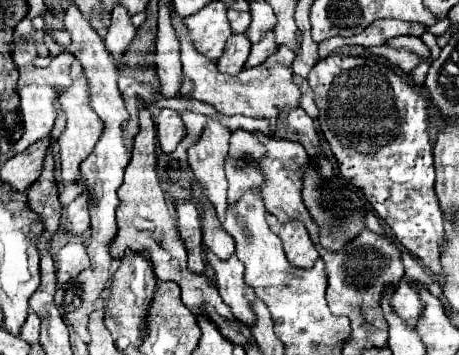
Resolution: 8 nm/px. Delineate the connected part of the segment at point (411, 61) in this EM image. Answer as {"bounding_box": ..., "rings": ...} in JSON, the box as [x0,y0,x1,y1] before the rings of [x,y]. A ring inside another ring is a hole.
{"bounding_box":[367,46,423,74],"rings":[[[389,46],[367,48],[367,52],[375,54],[375,56],[383,56],[383,58],[387,58],[391,64],[399,66],[405,74],[409,74],[417,64],[423,62],[417,54],[413,54],[413,52],[409,52],[409,50],[395,50],[395,48],[389,48]]]}

